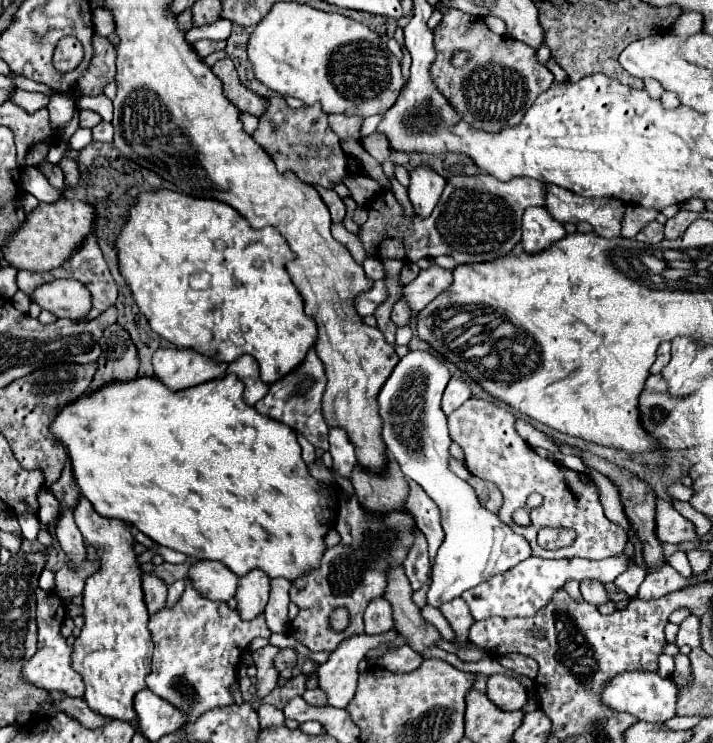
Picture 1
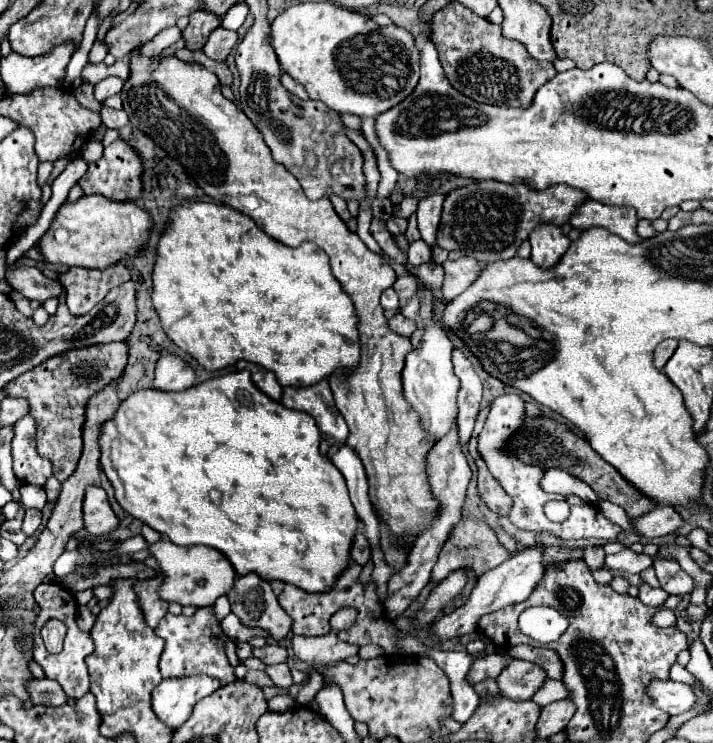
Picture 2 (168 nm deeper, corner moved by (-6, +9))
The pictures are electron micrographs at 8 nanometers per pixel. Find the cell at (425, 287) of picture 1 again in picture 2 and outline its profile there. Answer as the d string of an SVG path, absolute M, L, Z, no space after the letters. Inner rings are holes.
M462 256L458 260L446 260L442 268L444 268L442 292L446 300L452 300L474 282L476 274L480 274L482 270L482 264L478 264L474 258Z

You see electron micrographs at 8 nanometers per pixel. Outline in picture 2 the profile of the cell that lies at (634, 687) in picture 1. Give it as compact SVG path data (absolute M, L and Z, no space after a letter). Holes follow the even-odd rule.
M654 678L648 684L648 696L652 698L652 704L670 716L682 714L690 710L696 702L696 696L692 688L684 682L674 682L674 680L658 680Z

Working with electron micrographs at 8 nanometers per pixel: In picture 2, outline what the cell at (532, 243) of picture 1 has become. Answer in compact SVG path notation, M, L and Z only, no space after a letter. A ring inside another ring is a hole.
M552 222L538 224L532 230L532 234L528 236L528 242L532 244L532 256L530 258L542 268L554 266L570 246L570 240L562 232L562 226L552 224Z

